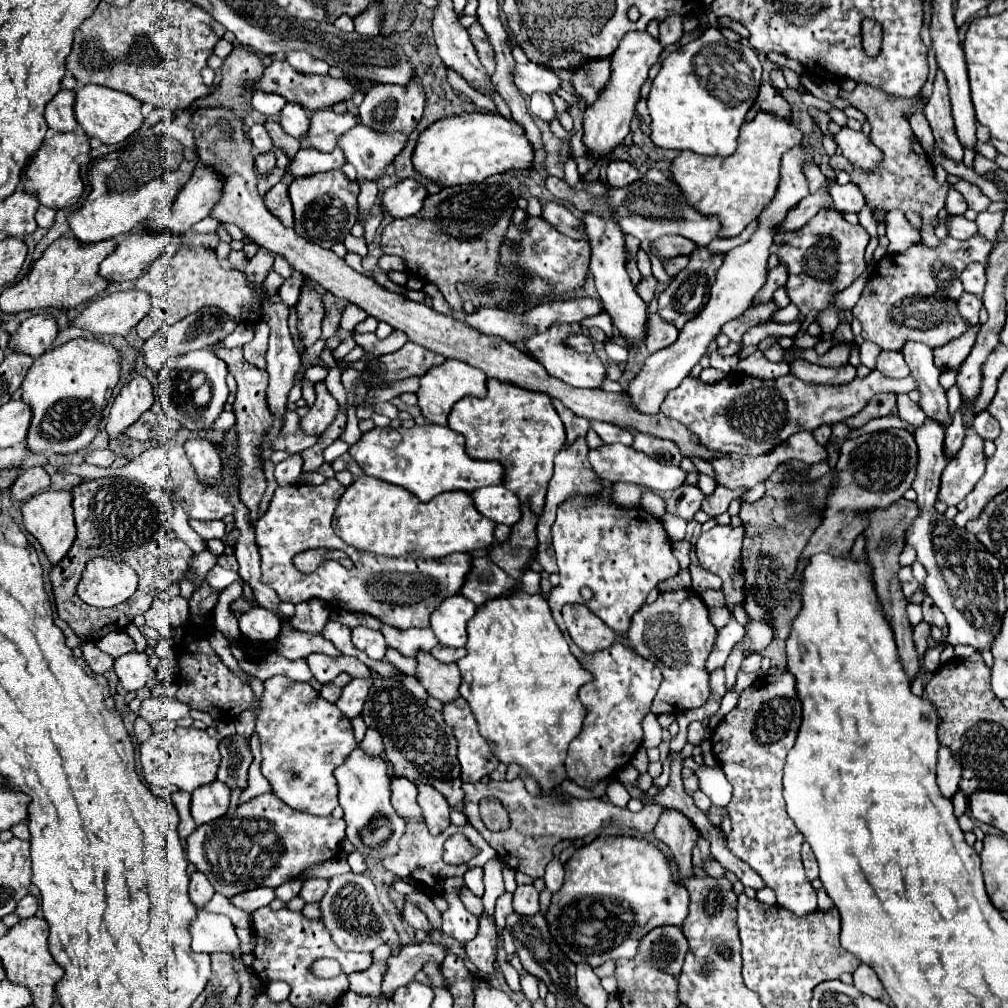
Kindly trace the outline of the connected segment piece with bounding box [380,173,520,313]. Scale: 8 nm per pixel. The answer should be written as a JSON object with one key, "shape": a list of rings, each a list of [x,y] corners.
{"shape":[[[512,173],[492,175],[482,183],[442,189],[440,193],[426,197],[422,209],[416,215],[408,219],[396,219],[390,225],[386,225],[382,231],[380,249],[386,255],[402,257],[406,263],[406,271],[410,271],[412,277],[416,275],[424,281],[434,283],[448,301],[450,309],[462,313],[464,307],[456,291],[456,283],[463,281],[463,284],[469,287],[481,288],[485,283],[496,281],[500,277],[498,275],[500,247],[504,245],[504,235],[512,221],[512,213],[518,207],[518,199],[520,199],[520,181]]]}

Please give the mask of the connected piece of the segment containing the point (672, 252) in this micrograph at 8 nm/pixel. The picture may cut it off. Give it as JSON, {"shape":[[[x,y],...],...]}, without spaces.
{"shape":[[[660,237],[652,243],[652,253],[660,259],[670,259],[678,255],[690,255],[698,249],[698,245],[686,237]]]}

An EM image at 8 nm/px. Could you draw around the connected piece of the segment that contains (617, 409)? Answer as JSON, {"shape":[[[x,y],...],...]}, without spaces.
{"shape":[[[198,109],[192,115],[190,123],[194,123],[192,131],[194,131],[194,139],[196,139],[198,161],[202,165],[216,169],[216,173],[224,181],[222,197],[214,205],[210,217],[214,217],[220,223],[232,223],[232,225],[240,227],[246,237],[256,241],[260,247],[282,255],[296,271],[300,271],[302,275],[316,281],[332,295],[346,299],[346,301],[358,305],[360,309],[364,309],[368,315],[376,317],[378,321],[384,321],[384,323],[392,325],[394,329],[404,331],[408,335],[408,341],[412,341],[416,345],[422,345],[434,353],[440,353],[446,359],[460,359],[472,367],[478,367],[486,373],[486,377],[494,377],[498,381],[512,383],[512,385],[528,389],[528,391],[546,393],[552,399],[560,399],[570,411],[574,411],[580,417],[614,423],[618,427],[632,425],[642,433],[670,439],[680,447],[684,457],[696,455],[696,457],[708,461],[710,457],[720,455],[716,451],[708,451],[708,449],[700,447],[698,439],[678,421],[672,421],[672,419],[664,417],[662,413],[656,413],[656,415],[636,413],[630,407],[630,399],[626,393],[606,393],[600,389],[576,389],[576,387],[564,385],[564,381],[556,381],[556,377],[548,375],[548,371],[538,361],[534,361],[528,353],[522,353],[520,349],[516,349],[512,343],[500,341],[500,337],[486,337],[484,333],[472,329],[470,325],[464,325],[462,321],[456,321],[454,317],[436,313],[432,307],[428,307],[424,303],[416,303],[416,301],[406,299],[404,295],[392,293],[392,291],[384,289],[382,285],[378,285],[372,277],[366,277],[366,275],[354,271],[352,267],[348,267],[346,261],[336,257],[334,251],[328,251],[328,249],[322,249],[320,245],[312,245],[312,243],[304,241],[304,237],[296,235],[294,229],[284,227],[278,221],[278,217],[274,217],[266,209],[266,205],[258,193],[258,187],[256,187],[258,177],[256,177],[256,169],[254,169],[254,159],[256,159],[254,147],[252,147],[246,131],[242,127],[242,119],[238,119],[230,109]]]}

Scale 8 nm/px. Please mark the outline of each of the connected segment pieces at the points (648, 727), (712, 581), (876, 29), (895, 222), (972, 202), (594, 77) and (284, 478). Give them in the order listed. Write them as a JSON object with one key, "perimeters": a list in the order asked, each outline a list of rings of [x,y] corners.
{"perimeters":[[[[648,713],[642,721],[642,729],[644,729],[644,739],[642,739],[642,745],[646,749],[652,749],[652,747],[658,747],[662,743],[662,727],[658,725],[658,719],[654,713]]],[[[692,555],[692,563],[690,563],[690,575],[692,575],[692,589],[696,589],[696,593],[704,593],[708,589],[722,589],[722,581],[720,577],[712,575],[710,571],[700,569],[696,557]]],[[[865,19],[861,26],[862,44],[866,53],[870,57],[876,57],[881,49],[883,29],[882,26],[873,19]]],[[[890,211],[886,215],[886,237],[890,241],[888,253],[898,255],[920,243],[920,231],[910,225],[902,211]]],[[[960,181],[960,183],[956,183],[954,187],[956,187],[964,197],[966,197],[968,207],[970,207],[970,209],[974,209],[976,213],[980,213],[980,211],[986,211],[986,209],[988,209],[990,199],[980,191],[980,187],[978,187],[978,185],[972,185],[972,183],[968,183],[968,181]]],[[[600,57],[596,61],[584,61],[584,65],[578,65],[576,69],[568,69],[570,83],[586,105],[592,105],[604,91],[604,85],[608,85],[608,75],[612,71],[610,63],[610,57]]],[[[292,455],[292,457],[288,457],[276,465],[276,469],[274,469],[276,485],[278,487],[296,485],[300,473],[302,473],[302,459],[300,459],[300,455]]]]}

